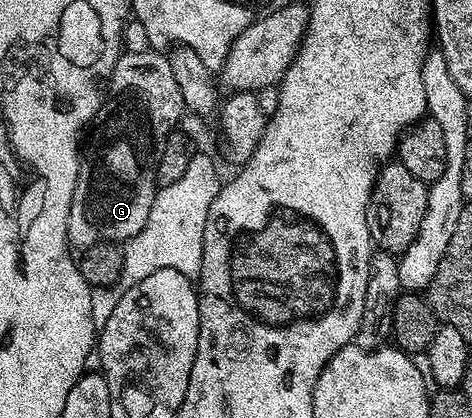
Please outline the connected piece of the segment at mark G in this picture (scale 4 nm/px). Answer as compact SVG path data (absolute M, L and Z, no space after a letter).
M152 48L136 53L120 52L105 89L103 106L99 108L81 149L77 187L73 191L67 224L67 240L76 250L83 251L100 243L126 243L145 227L157 192L155 173L162 159L162 149L172 130L180 124L179 116L184 113L181 87L177 87L171 62L162 52Z

